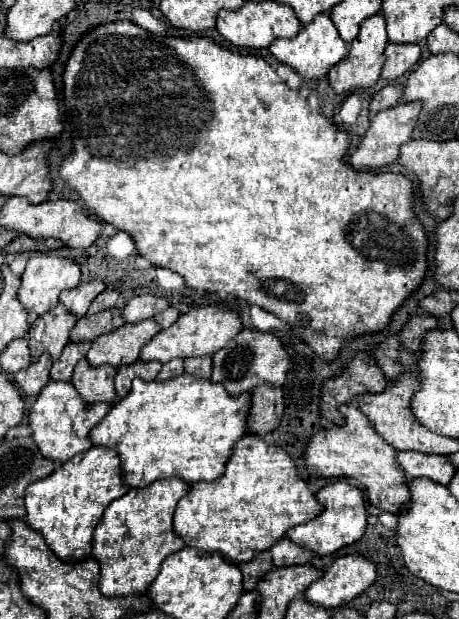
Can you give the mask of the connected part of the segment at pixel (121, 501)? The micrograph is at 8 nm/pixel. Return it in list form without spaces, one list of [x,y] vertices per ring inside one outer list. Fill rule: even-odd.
[[[160,478],[146,488],[130,488],[106,508],[104,518],[96,526],[92,548],[94,558],[100,562],[100,592],[104,596],[144,594],[158,576],[162,562],[186,546],[174,532],[172,516],[178,500],[188,492],[190,484],[182,478]],[[144,548],[150,548],[150,554]]]

